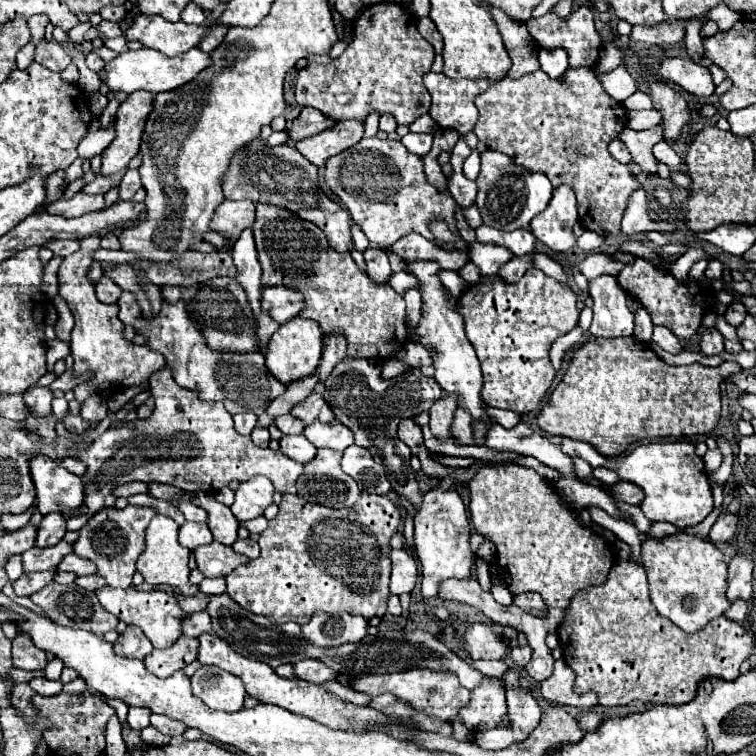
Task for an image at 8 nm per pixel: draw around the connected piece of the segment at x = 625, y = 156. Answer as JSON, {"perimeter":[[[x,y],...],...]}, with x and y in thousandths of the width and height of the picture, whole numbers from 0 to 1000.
{"perimeter":[[[811,184],[806,189],[806,202],[819,213],[819,216],[835,216],[835,202],[827,194],[827,189],[821,184]]]}

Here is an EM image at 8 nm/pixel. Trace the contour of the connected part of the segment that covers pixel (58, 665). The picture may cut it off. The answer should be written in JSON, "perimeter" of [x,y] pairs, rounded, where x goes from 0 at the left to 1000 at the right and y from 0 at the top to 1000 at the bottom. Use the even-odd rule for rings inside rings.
{"perimeter":[[[70,872],[70,874],[57,885],[60,898],[73,898],[73,901],[81,896],[81,888],[83,888],[83,874],[78,874],[78,872]]]}

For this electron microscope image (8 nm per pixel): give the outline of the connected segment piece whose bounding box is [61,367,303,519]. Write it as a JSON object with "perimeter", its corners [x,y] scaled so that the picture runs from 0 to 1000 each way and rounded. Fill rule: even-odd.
{"perimeter":[[[226,488],[208,491],[197,499],[197,515],[205,525],[205,544],[194,557],[179,557],[179,560],[160,560],[157,565],[142,567],[134,578],[128,578],[115,594],[104,594],[104,589],[94,589],[91,604],[107,610],[115,618],[115,626],[107,628],[107,636],[112,642],[112,663],[110,673],[99,673],[99,679],[81,679],[86,687],[115,681],[120,684],[131,673],[136,673],[136,663],[142,655],[149,652],[157,642],[165,642],[171,636],[192,636],[192,639],[224,639],[245,649],[271,649],[271,652],[287,652],[290,647],[300,644],[306,636],[327,636],[337,628],[351,628],[358,634],[364,649],[369,652],[393,652],[393,634],[401,626],[401,615],[390,612],[372,597],[358,594],[343,594],[332,578],[321,578],[308,567],[308,554],[300,546],[300,541],[284,530],[263,530],[253,515],[237,515],[229,504]]]}

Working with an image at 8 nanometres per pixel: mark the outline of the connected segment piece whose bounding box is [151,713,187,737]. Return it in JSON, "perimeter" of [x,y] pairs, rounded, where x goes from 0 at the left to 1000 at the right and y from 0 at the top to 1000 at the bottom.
{"perimeter":[[[200,946],[200,959],[205,962],[205,964],[210,964],[213,970],[218,970],[218,972],[224,972],[224,975],[231,975],[231,972],[242,972],[242,967],[247,964],[239,954],[229,954],[229,951],[224,951],[224,948],[213,948],[213,946]]]}

